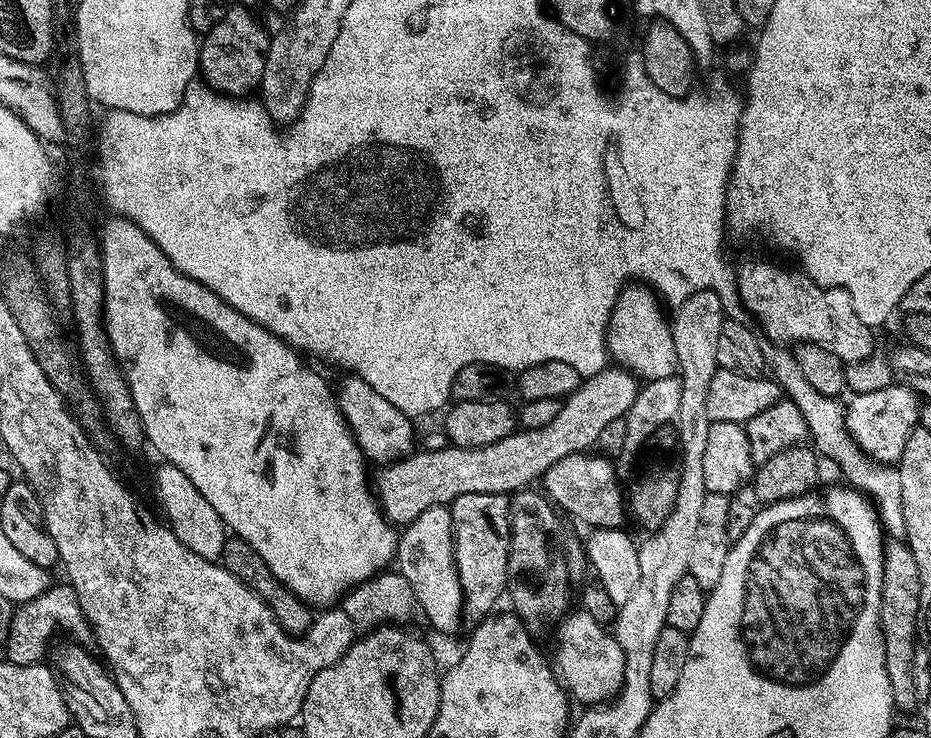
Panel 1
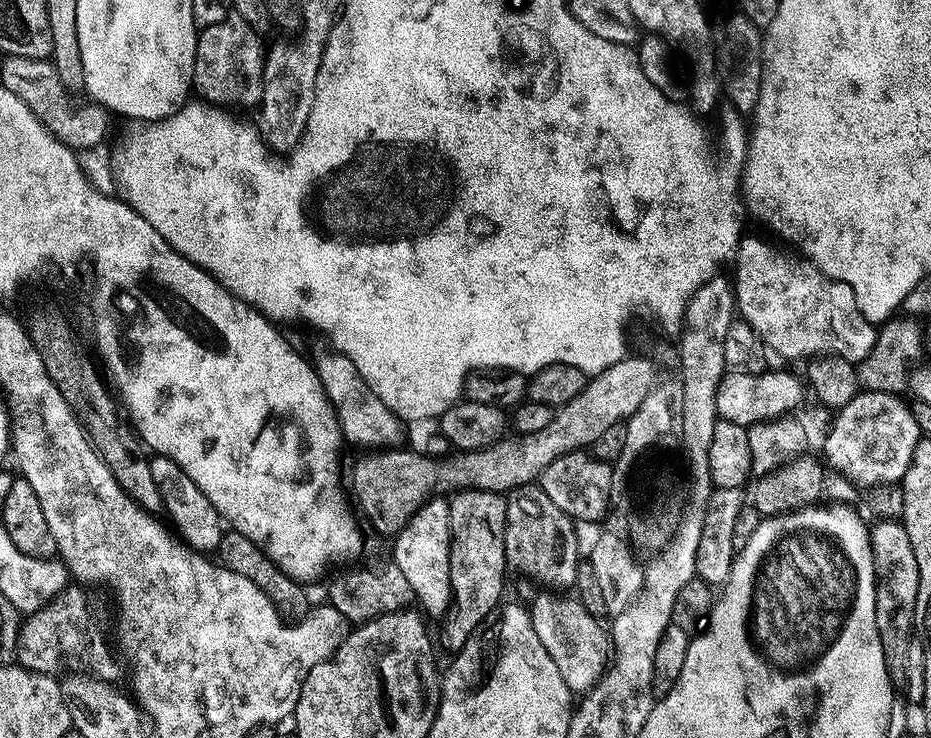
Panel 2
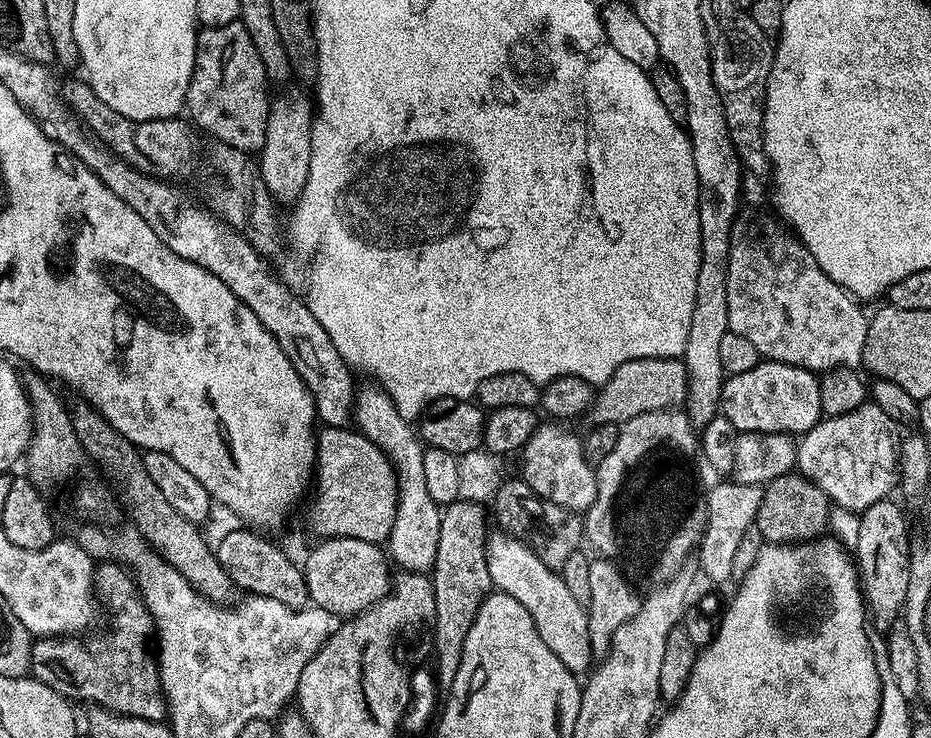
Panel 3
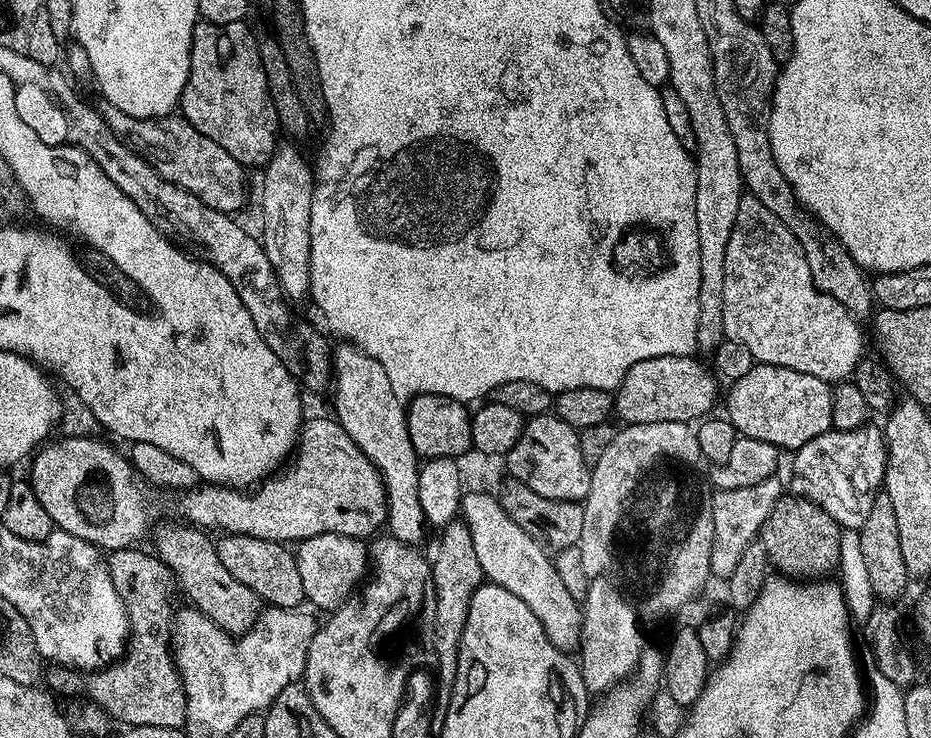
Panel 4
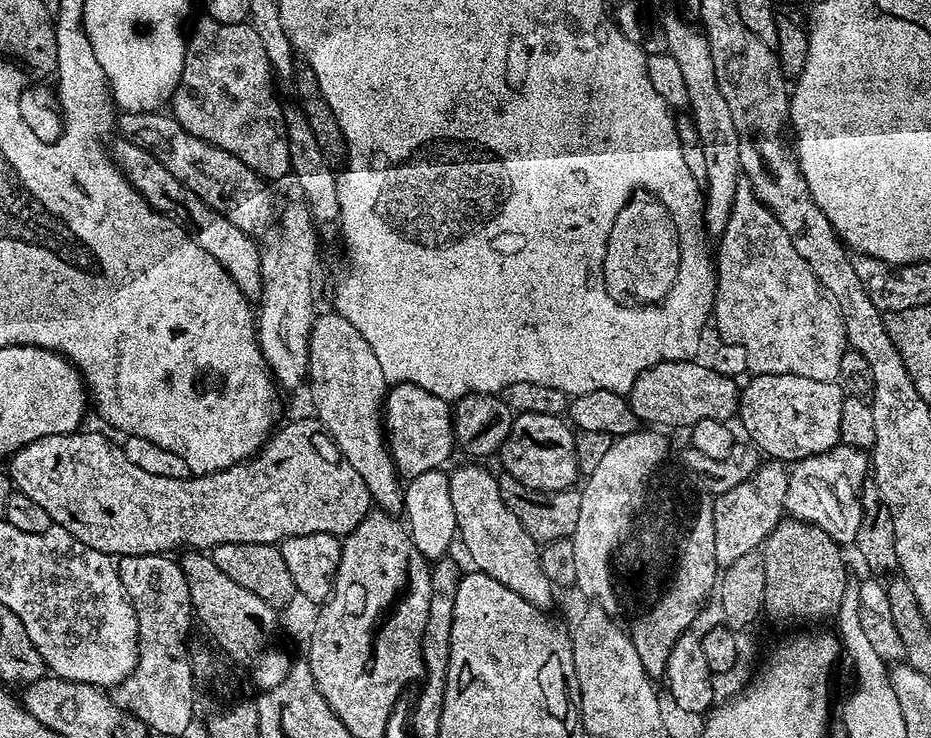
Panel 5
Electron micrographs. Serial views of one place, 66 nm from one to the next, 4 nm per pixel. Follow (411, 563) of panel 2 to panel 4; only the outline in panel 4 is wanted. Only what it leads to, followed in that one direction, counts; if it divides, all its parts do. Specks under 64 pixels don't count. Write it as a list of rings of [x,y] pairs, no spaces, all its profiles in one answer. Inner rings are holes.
[[[340,342],[334,348],[334,387],[331,392],[334,419],[350,438],[354,438],[358,450],[362,450],[380,472],[388,499],[387,531],[404,544],[419,545],[426,529],[418,498],[422,464],[410,442],[406,408],[401,397],[394,394],[392,375],[382,362],[370,358],[370,354],[360,351],[355,344]]]

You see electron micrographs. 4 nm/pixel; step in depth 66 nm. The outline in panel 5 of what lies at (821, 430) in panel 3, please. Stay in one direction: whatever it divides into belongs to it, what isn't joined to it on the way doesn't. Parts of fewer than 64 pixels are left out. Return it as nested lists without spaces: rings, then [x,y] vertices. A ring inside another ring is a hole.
[[[839,443],[836,447],[831,448],[829,452],[824,452],[820,456],[808,456],[804,460],[797,460],[791,465],[788,473],[788,489],[786,490],[786,502],[784,503],[784,511],[789,517],[805,520],[808,524],[818,526],[822,530],[826,530],[826,534],[830,534],[830,538],[834,538],[837,542],[855,541],[858,534],[858,526],[862,522],[862,514],[864,513],[863,503],[859,499],[848,500],[852,495],[859,493],[863,489],[866,481],[870,476],[870,456],[863,448],[852,448],[849,444]],[[820,480],[824,484],[832,487],[832,492],[836,496],[832,496],[829,500],[823,500],[820,497]]]

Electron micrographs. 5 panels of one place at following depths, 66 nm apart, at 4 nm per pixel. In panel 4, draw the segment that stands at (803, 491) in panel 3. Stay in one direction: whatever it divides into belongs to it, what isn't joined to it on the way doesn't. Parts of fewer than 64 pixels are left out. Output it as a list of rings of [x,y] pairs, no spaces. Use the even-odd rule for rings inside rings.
[[[784,494],[760,527],[758,540],[766,546],[769,565],[779,575],[807,582],[827,577],[839,569],[841,531],[836,519],[826,514],[817,501]]]

